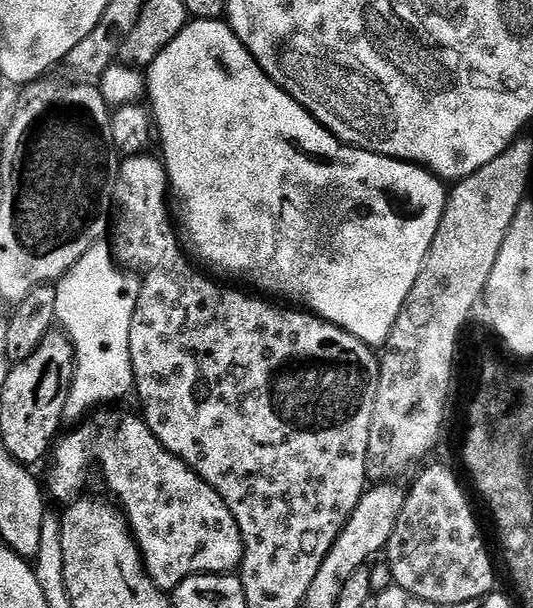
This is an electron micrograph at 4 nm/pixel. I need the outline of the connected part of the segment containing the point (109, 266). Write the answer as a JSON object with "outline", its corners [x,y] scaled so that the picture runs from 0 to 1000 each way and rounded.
{"outline":[[[156,416],[103,469],[103,528],[131,558],[141,610],[122,656],[124,691],[152,684],[159,673],[173,674],[244,648],[251,638],[244,535],[257,488],[251,480],[238,482],[238,459],[227,439],[206,429]]]}

